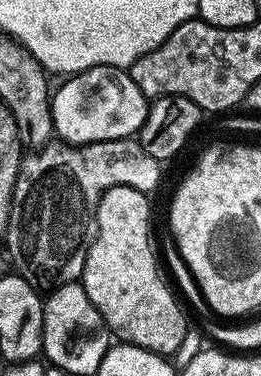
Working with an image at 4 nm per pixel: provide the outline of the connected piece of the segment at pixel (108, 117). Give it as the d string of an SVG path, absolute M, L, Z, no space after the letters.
M110 65L66 76L52 94L53 132L66 145L90 145L140 134L149 114L150 98L135 87L129 72Z

